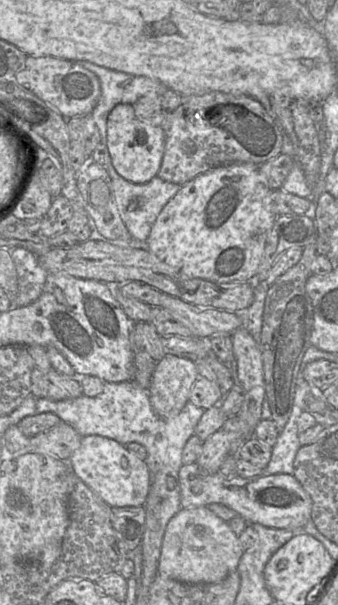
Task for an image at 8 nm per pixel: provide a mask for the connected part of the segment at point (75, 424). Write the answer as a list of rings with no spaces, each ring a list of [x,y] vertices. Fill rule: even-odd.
[[[134,381],[105,383],[103,391],[94,397],[82,395],[65,400],[36,398],[37,414],[53,413],[62,422],[71,425],[81,436],[101,435],[123,445],[137,442],[145,447],[145,462],[150,471],[150,491],[144,507],[150,509],[157,518],[155,549],[159,549],[160,555],[166,527],[182,509],[179,485],[179,470],[183,465],[182,451],[188,439],[195,434],[204,411],[204,408],[188,402],[175,416],[162,418],[154,412],[148,390]]]

